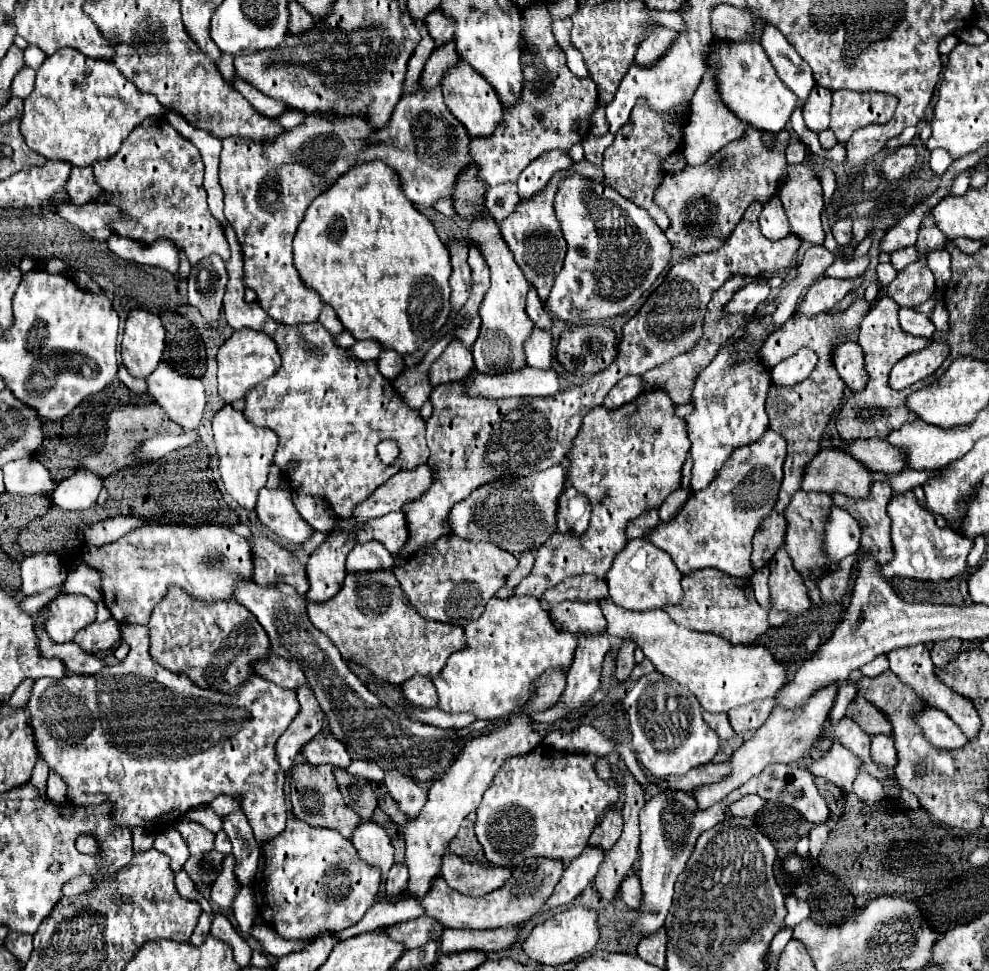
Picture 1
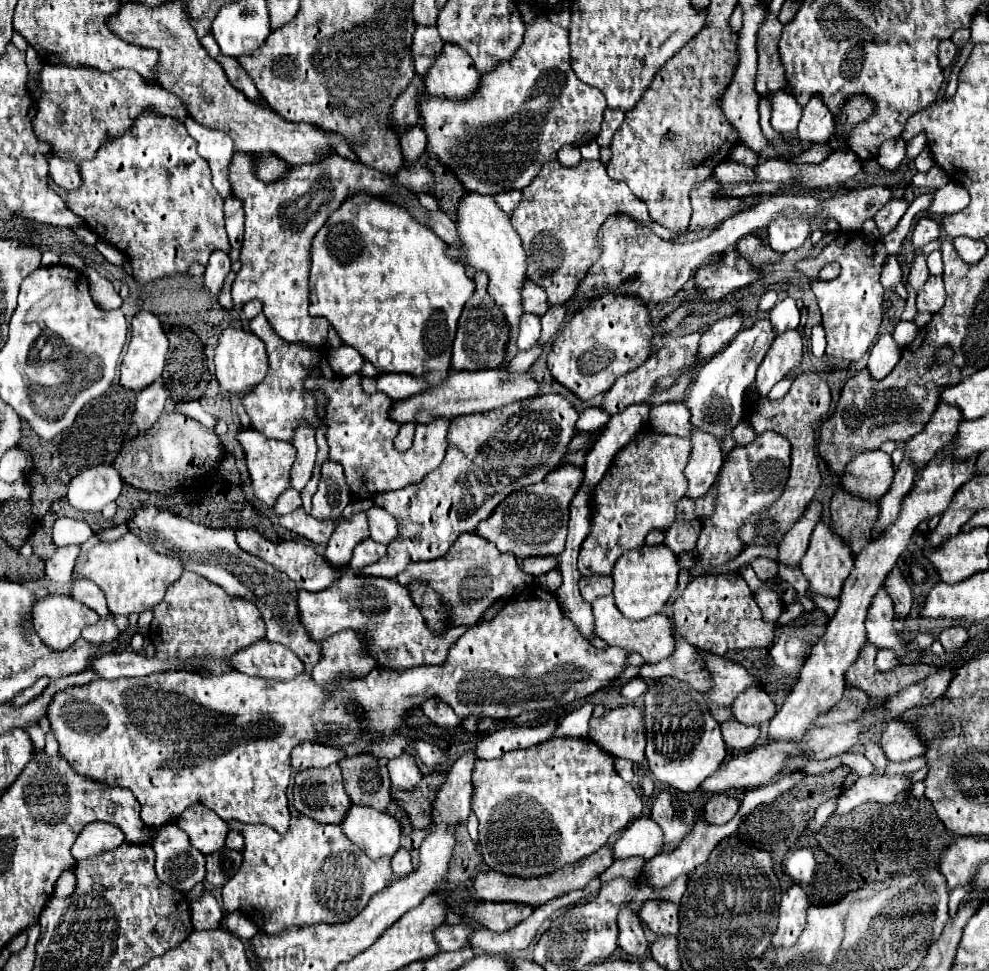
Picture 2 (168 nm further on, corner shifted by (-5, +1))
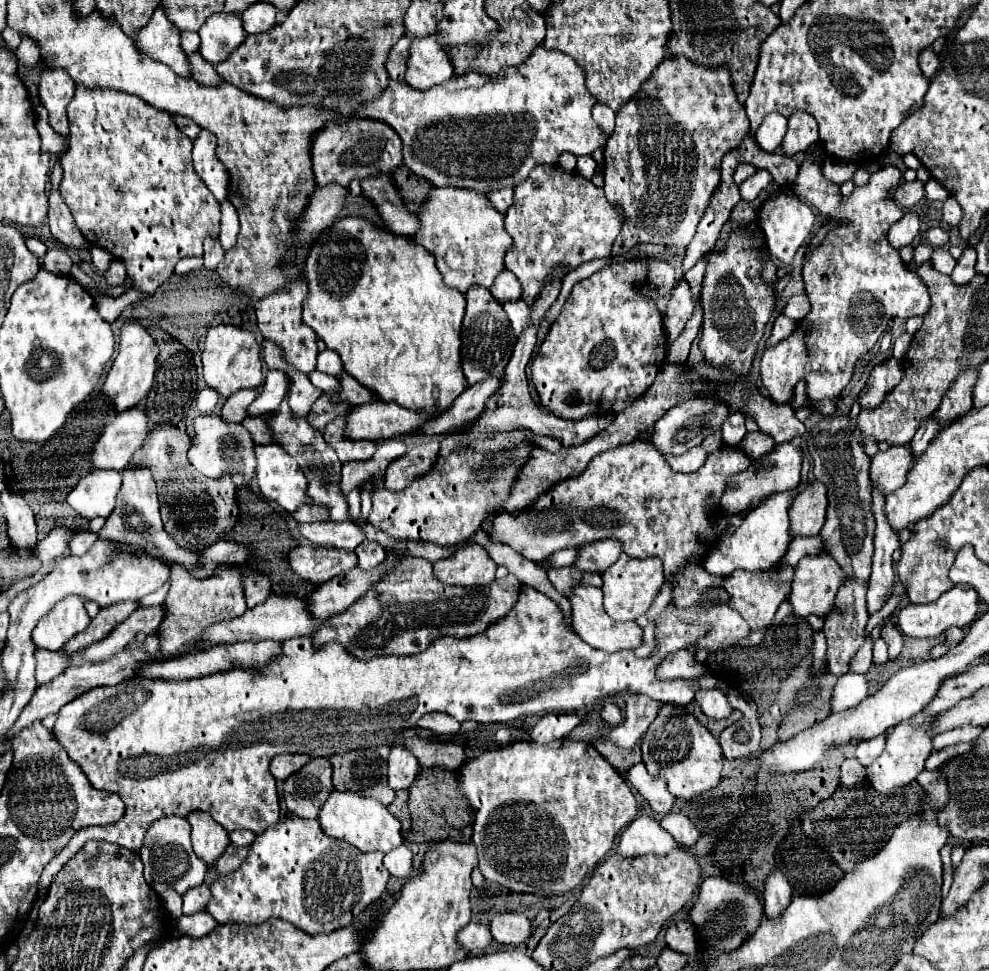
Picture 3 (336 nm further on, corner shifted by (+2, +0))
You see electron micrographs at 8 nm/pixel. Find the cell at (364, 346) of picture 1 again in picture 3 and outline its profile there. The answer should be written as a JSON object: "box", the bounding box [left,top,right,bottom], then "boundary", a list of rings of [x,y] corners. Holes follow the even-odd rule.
{"box":[316,348,344,376],"boundary":[[[326,348],[324,352],[318,354],[318,366],[316,366],[316,370],[326,372],[330,376],[340,376],[344,372],[344,364],[342,364],[340,356],[334,350]]]}

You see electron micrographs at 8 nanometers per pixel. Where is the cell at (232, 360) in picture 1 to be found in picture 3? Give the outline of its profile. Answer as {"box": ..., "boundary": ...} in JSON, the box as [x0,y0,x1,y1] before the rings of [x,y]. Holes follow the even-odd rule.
{"box":[202,324,264,398],"boundary":[[[218,324],[208,328],[202,364],[204,364],[204,380],[210,388],[214,388],[220,396],[228,398],[242,388],[256,388],[264,382],[262,376],[262,348],[258,346],[254,334],[250,330],[236,328],[232,324]]]}

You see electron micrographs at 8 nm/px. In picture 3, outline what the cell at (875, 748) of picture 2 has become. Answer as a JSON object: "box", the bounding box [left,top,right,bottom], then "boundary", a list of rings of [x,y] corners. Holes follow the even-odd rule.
{"box":[856,736,886,766],"boundary":[[[876,736],[872,740],[862,740],[858,746],[856,746],[856,758],[860,760],[862,766],[870,766],[872,764],[872,756],[878,756],[882,750],[884,750],[884,744],[886,744],[886,736]]]}

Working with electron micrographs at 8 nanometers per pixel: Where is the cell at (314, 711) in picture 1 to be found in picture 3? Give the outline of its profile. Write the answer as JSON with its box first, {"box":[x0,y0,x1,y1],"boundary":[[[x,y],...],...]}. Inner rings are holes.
{"box":[312,556,520,660],"boundary":[[[408,556],[408,558],[400,560],[400,564],[388,576],[384,576],[372,590],[368,590],[346,612],[332,618],[332,622],[328,622],[328,626],[322,626],[316,634],[316,638],[312,638],[312,640],[314,640],[316,648],[318,646],[322,648],[324,644],[334,640],[334,642],[342,644],[348,654],[352,654],[354,658],[360,658],[360,660],[368,660],[368,658],[376,658],[376,656],[390,656],[390,654],[398,654],[398,656],[418,654],[418,652],[424,652],[436,638],[442,638],[442,636],[464,638],[464,636],[478,634],[480,630],[484,630],[484,626],[500,620],[504,614],[508,614],[508,610],[512,610],[512,606],[516,604],[518,594],[520,594],[520,582],[516,580],[514,574],[494,580],[490,586],[474,586],[474,588],[448,586],[448,584],[438,582],[432,576],[432,562],[428,562],[424,558]]]}

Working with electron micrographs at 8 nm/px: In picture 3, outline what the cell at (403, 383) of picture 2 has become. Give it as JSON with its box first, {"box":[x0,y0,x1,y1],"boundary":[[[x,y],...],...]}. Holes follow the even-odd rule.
{"box":[340,374,376,406],"boundary":[[[342,374],[340,376],[340,382],[342,382],[340,400],[350,402],[352,406],[358,406],[358,404],[366,404],[366,402],[376,400],[376,394],[372,390],[368,390],[366,386],[362,386],[356,378],[352,378],[348,374]]]}

